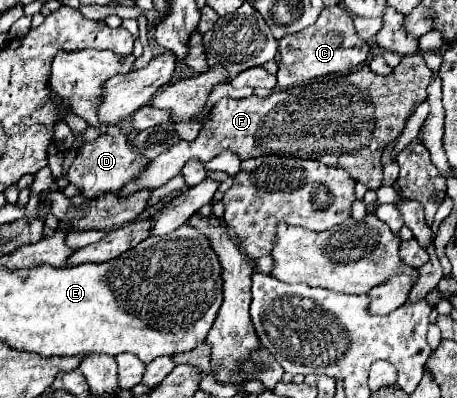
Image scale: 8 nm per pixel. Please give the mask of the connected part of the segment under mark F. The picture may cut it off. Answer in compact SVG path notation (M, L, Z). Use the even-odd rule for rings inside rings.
M415 52L403 56L391 76L379 76L365 64L343 76L327 76L305 86L271 92L267 98L223 98L213 106L205 128L193 142L177 142L171 146L149 164L139 180L129 182L119 194L125 196L141 188L159 188L177 176L187 160L197 158L207 162L225 150L231 150L241 160L265 154L313 158L327 166L343 168L353 180L365 184L369 190L377 190L383 180L381 154L403 132L411 110L425 102L431 80L433 72L427 68L423 54Z

